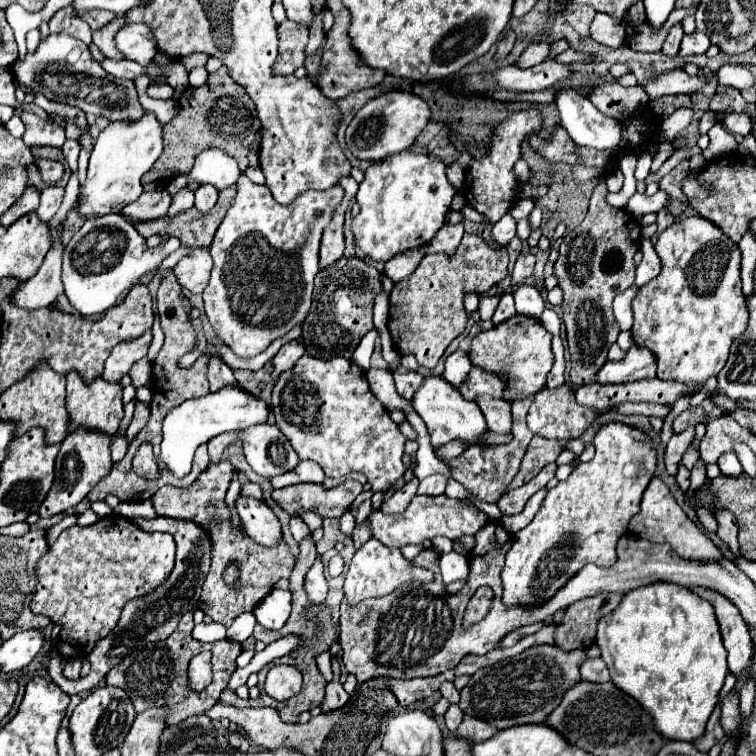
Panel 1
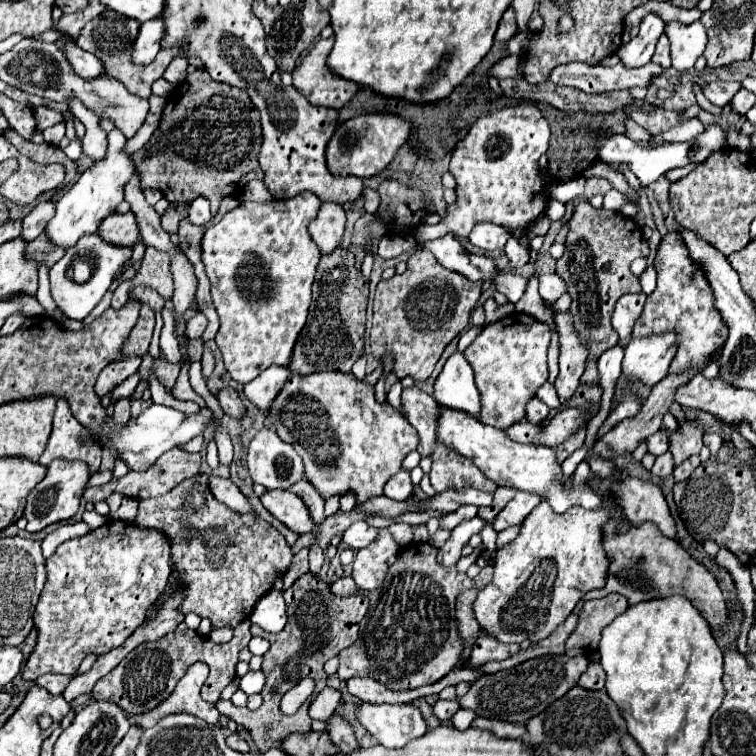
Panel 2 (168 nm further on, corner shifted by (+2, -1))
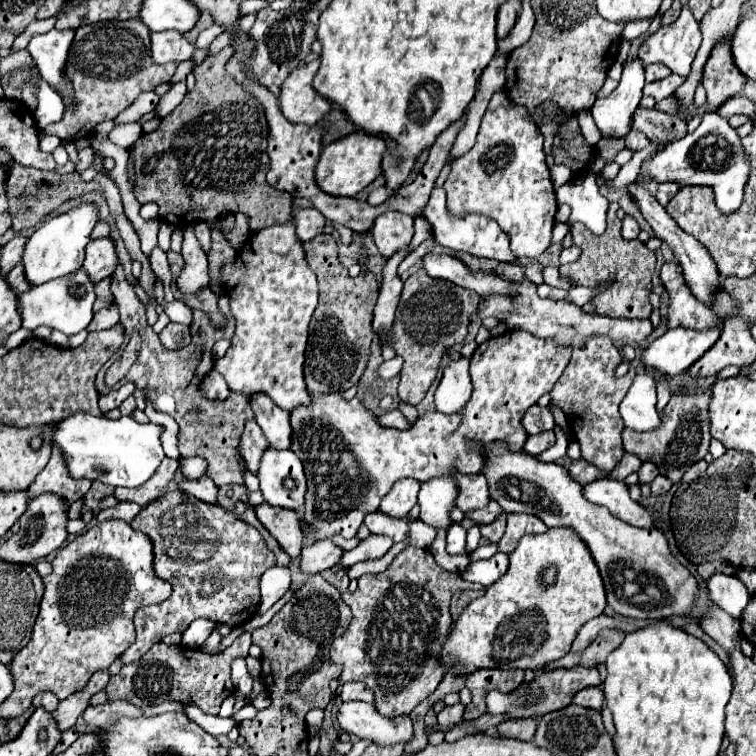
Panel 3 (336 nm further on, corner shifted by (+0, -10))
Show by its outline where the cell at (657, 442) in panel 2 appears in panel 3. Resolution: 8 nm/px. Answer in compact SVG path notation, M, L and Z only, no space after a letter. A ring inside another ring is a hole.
M642 463L640 471L638 471L638 485L644 485L644 483L652 483L652 479L658 475L656 471L656 465L654 463Z

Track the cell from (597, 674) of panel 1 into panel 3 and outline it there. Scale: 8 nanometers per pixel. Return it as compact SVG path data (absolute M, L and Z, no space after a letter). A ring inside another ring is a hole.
M586 687L586 689L582 689L582 691L578 691L574 695L572 703L580 705L580 707L588 707L588 709L598 709L600 711L602 705L604 705L604 693L602 693L600 687Z

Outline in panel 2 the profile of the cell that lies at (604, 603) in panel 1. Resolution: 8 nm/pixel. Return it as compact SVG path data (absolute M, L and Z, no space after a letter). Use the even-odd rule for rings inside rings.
M608 594L604 598L584 602L578 612L578 624L566 640L566 656L590 656L598 648L602 628L626 608L628 598L622 594Z

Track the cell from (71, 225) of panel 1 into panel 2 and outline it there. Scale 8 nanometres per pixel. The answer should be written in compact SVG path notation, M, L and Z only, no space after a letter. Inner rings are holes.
M40 234L36 240L32 240L32 242L28 244L26 254L28 254L28 258L34 258L34 260L40 262L40 264L52 266L52 264L64 254L64 248L52 244L50 238L48 238L48 234Z

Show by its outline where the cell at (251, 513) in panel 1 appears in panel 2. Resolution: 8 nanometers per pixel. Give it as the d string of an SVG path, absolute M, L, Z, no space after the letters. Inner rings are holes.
M210 476L210 490L212 490L212 494L216 496L218 502L226 504L228 508L238 512L240 516L244 516L244 514L256 516L256 512L254 512L252 504L248 502L248 498L240 492L240 488L232 480Z

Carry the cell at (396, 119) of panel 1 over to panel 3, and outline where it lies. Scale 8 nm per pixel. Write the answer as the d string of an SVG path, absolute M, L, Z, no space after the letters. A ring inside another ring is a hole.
M352 133L344 139L338 139L326 145L320 153L320 161L316 165L316 185L334 197L354 197L358 191L368 187L380 175L380 159L386 151L386 141L374 135Z

